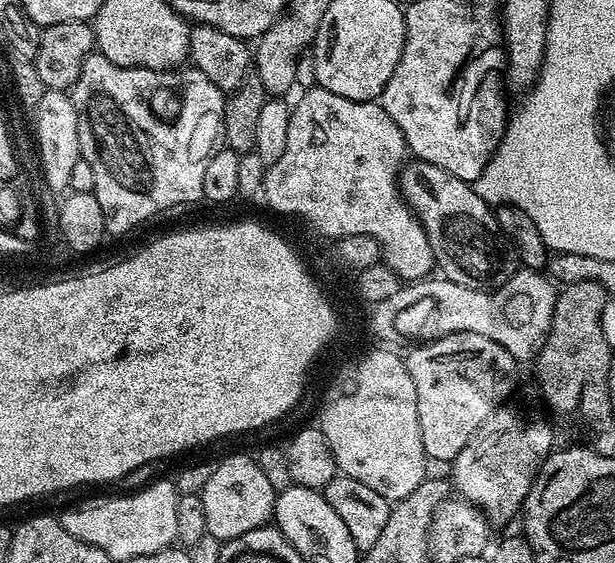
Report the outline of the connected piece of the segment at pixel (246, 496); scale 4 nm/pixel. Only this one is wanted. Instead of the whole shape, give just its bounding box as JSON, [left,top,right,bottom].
[201,457,277,541]

